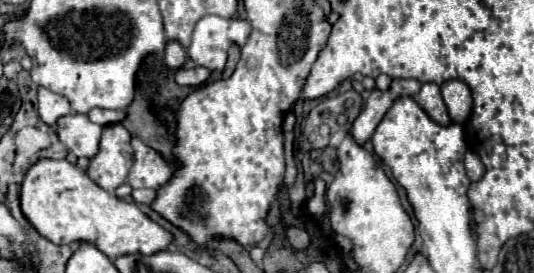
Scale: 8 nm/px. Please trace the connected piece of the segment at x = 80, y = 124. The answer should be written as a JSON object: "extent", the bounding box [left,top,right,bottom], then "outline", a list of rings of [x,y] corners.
{"extent":[56,114,102,158],"outline":[[[68,114],[56,122],[56,134],[60,142],[76,156],[92,158],[98,152],[102,128],[92,124],[86,114]]]}

